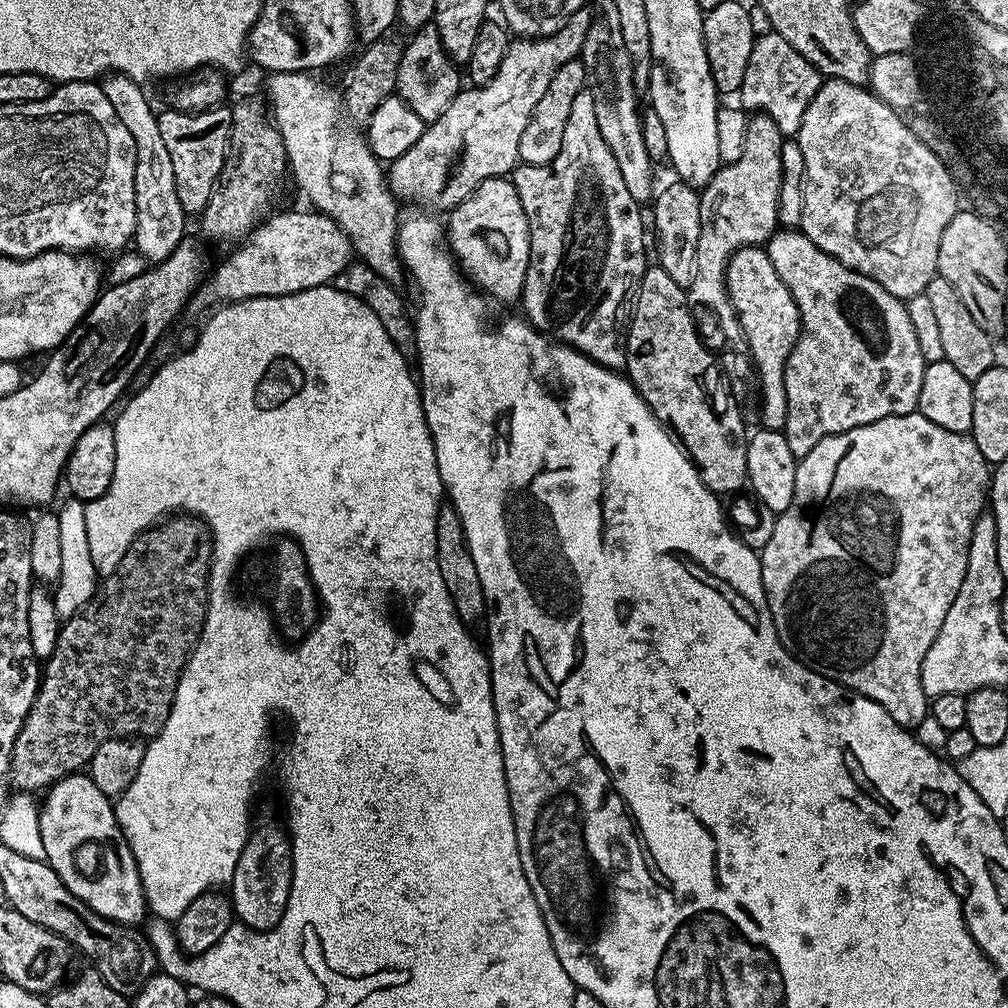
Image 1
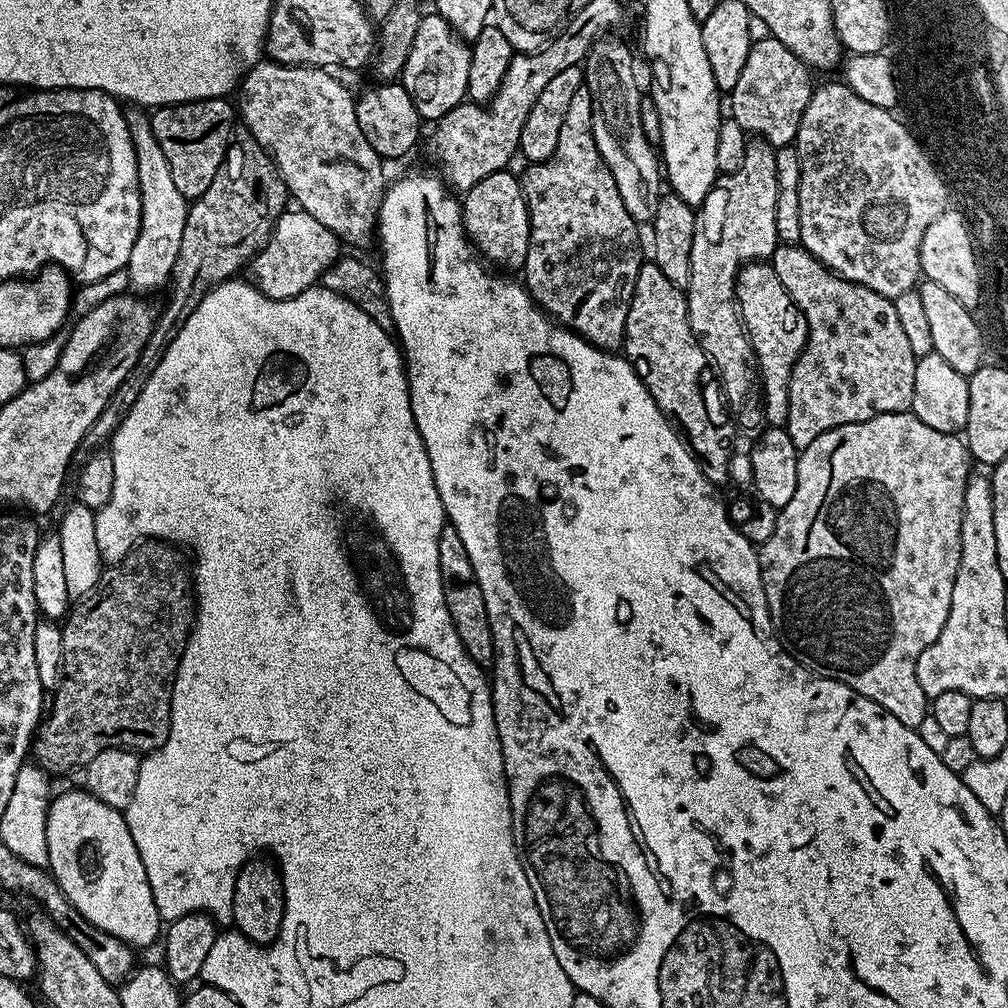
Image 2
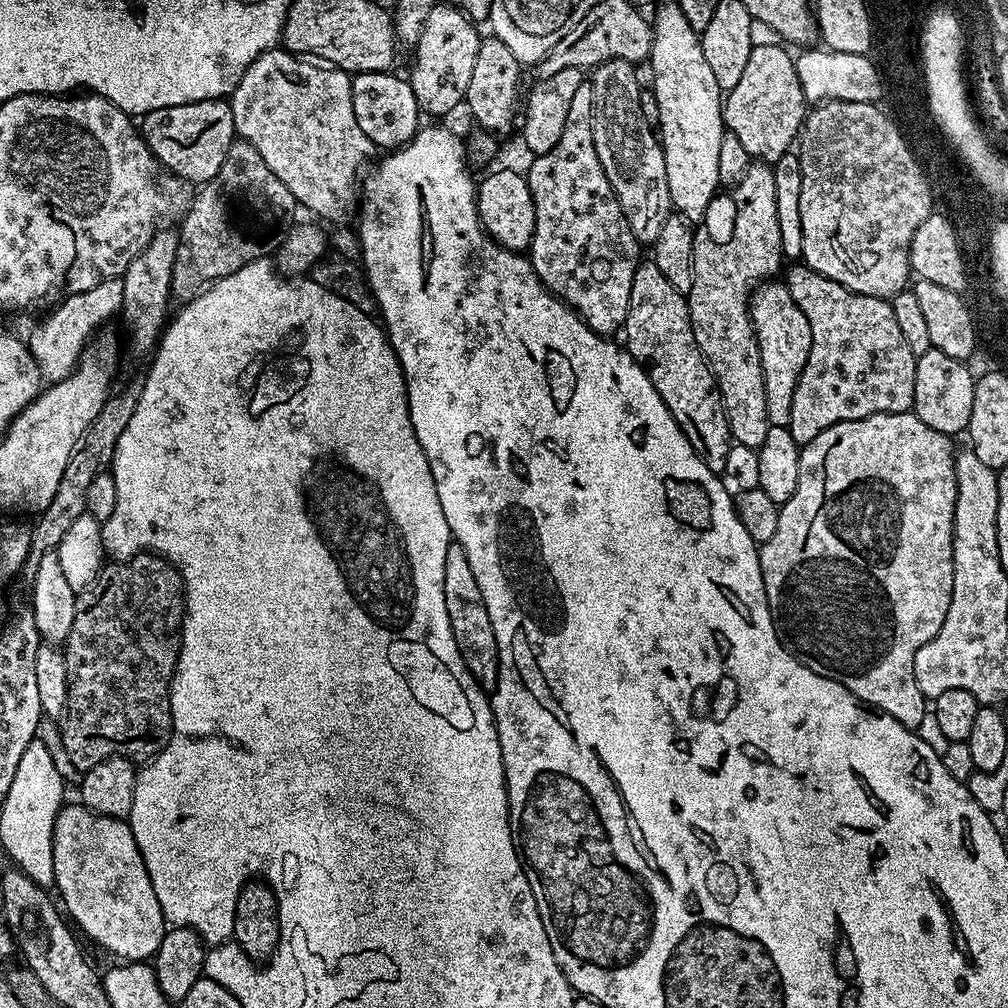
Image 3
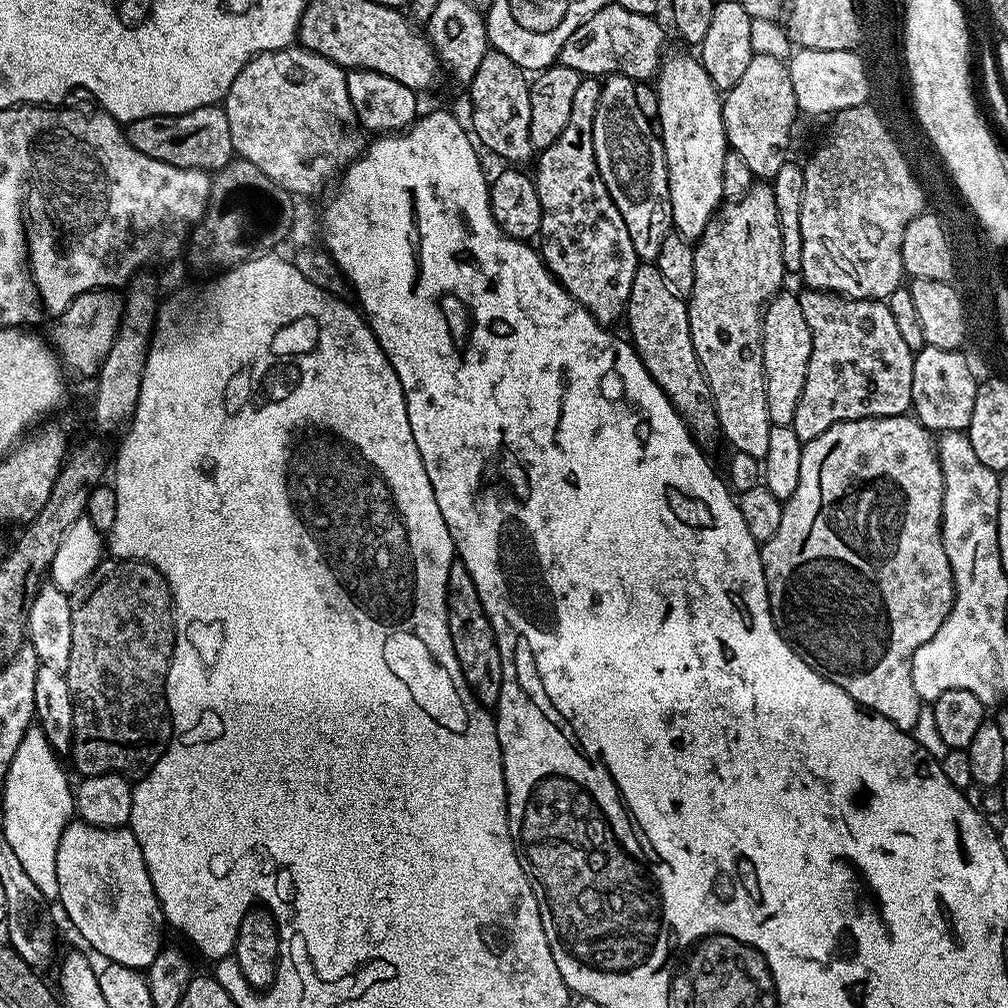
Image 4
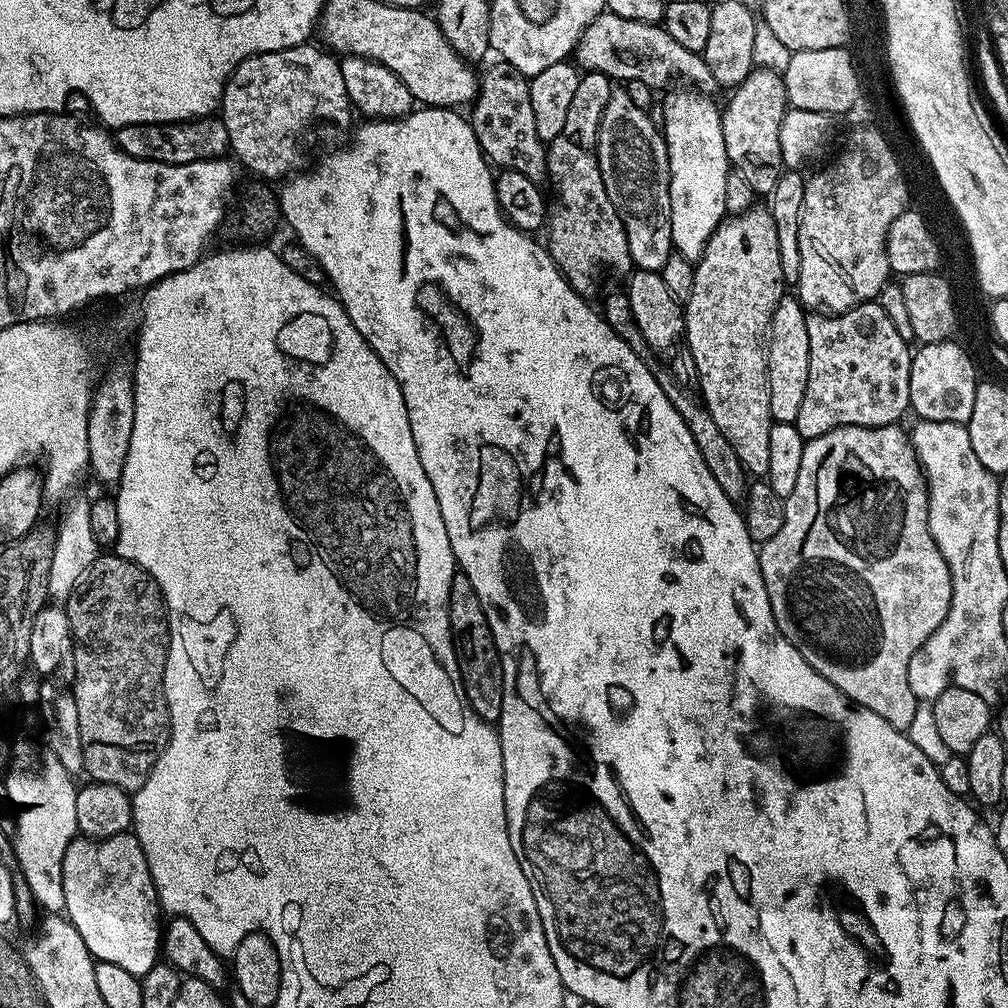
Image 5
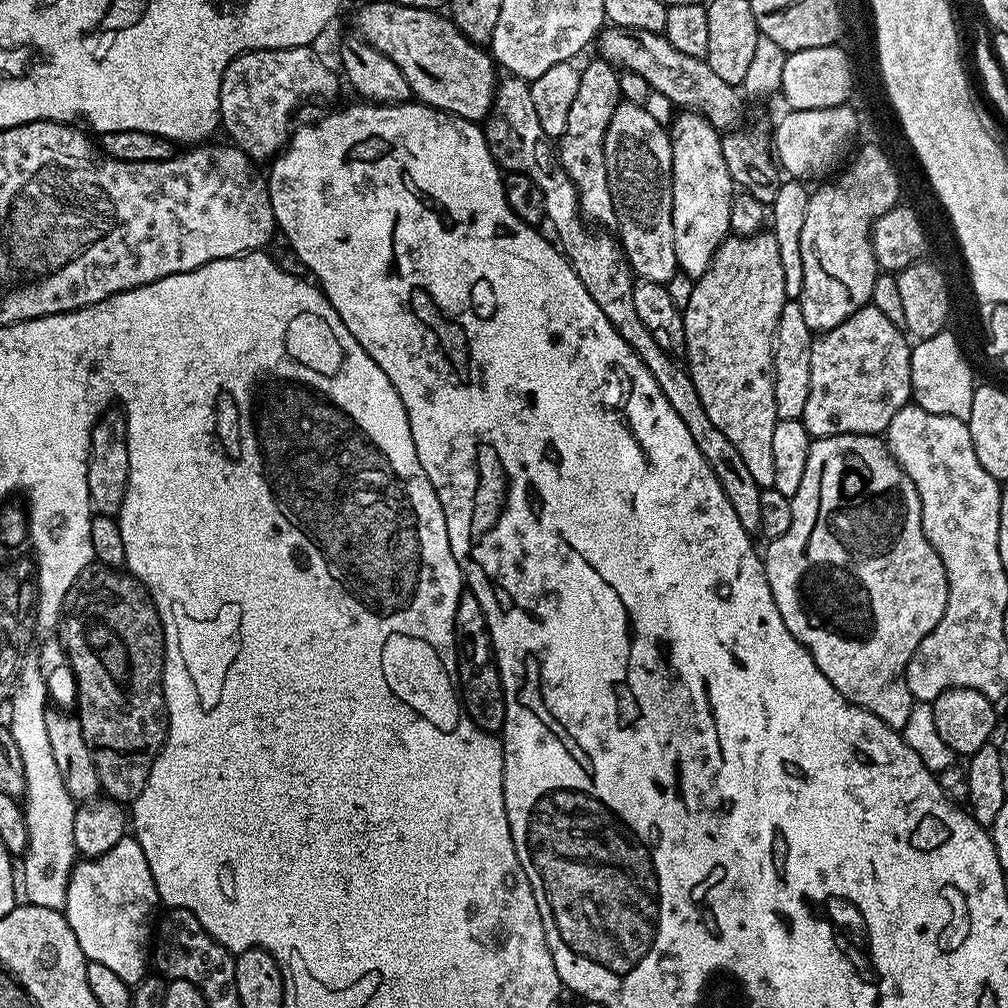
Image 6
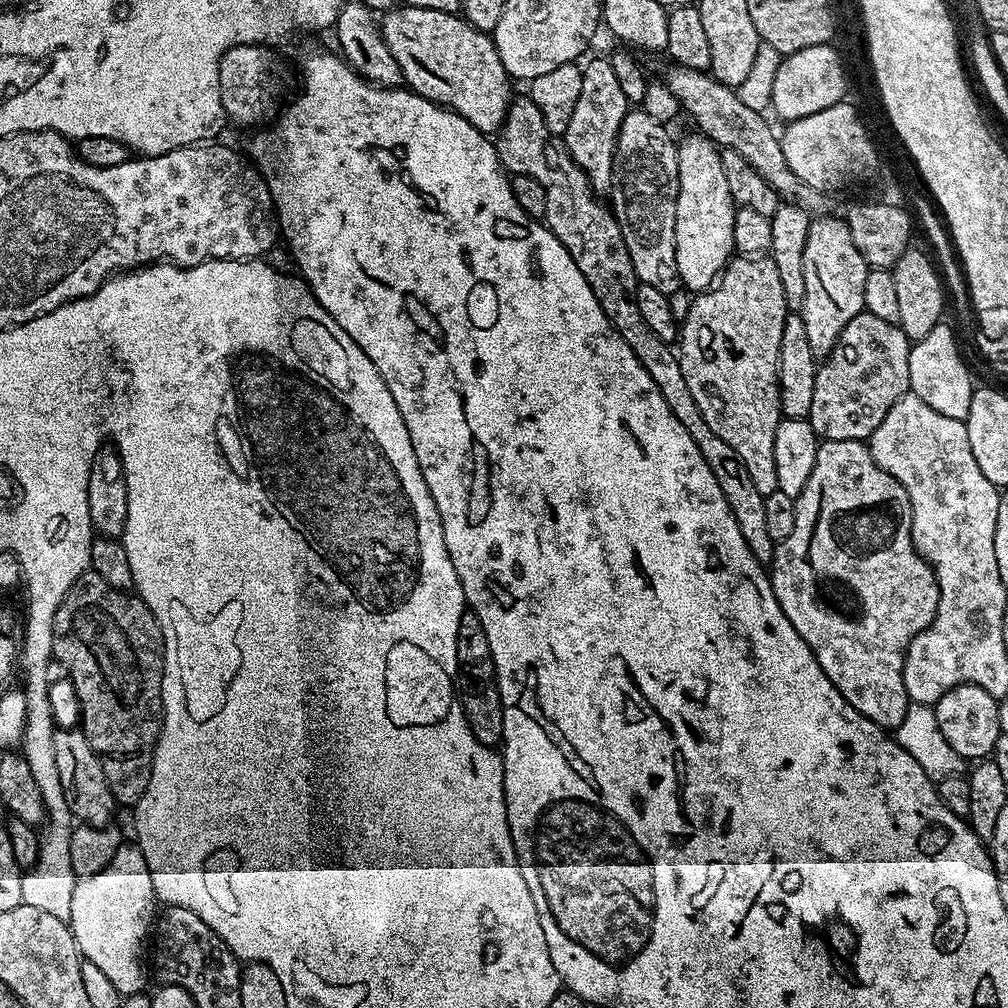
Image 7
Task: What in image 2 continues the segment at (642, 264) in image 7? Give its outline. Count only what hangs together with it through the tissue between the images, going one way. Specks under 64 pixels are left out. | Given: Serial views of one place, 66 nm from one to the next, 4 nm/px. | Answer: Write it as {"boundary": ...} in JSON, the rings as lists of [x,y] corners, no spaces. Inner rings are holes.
{"boundary":[[[605,34],[595,40],[588,55],[582,61],[584,87],[590,90],[592,99],[592,129],[594,142],[622,194],[626,210],[635,218],[637,225],[647,225],[658,210],[662,195],[662,164],[657,149],[646,140],[639,117],[642,95],[636,81],[636,68],[632,65],[632,52],[616,37]]]}

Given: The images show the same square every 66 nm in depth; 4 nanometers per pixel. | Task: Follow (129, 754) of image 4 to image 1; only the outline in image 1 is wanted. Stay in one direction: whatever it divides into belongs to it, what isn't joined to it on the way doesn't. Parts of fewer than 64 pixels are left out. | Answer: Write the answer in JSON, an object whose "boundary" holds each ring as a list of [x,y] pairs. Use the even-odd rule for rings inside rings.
{"boundary":[[[176,514],[171,518],[161,519],[149,526],[132,543],[130,550],[126,550],[126,554],[122,554],[122,562],[118,562],[118,570],[114,570],[114,574],[105,576],[99,581],[96,593],[88,599],[84,609],[75,612],[74,615],[67,617],[61,623],[58,642],[54,646],[50,658],[43,665],[40,688],[37,690],[34,702],[30,706],[30,714],[26,714],[26,722],[22,722],[22,730],[18,730],[18,738],[14,742],[12,774],[10,777],[10,784],[13,789],[36,794],[39,788],[41,790],[47,789],[60,781],[63,776],[79,773],[81,769],[90,764],[95,751],[102,743],[120,737],[154,738],[163,730],[176,697],[176,687],[180,681],[180,675],[186,666],[188,655],[198,642],[204,619],[208,613],[208,567],[211,564],[212,533],[208,531],[208,526],[203,520],[198,520],[196,517],[187,514]]]}

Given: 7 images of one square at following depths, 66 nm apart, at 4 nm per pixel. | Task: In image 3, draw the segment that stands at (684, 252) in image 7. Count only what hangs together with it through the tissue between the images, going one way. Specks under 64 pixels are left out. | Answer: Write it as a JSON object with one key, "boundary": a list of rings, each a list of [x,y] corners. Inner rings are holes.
{"boundary":[[[674,2],[664,4],[656,12],[656,20],[651,21],[652,26],[652,55],[650,57],[650,65],[652,64],[652,83],[650,89],[657,96],[658,114],[660,122],[658,125],[658,139],[664,146],[664,157],[666,158],[666,182],[670,190],[670,198],[672,199],[672,207],[679,215],[683,216],[689,222],[699,222],[704,219],[704,211],[706,206],[712,199],[718,195],[718,189],[721,187],[718,178],[718,149],[722,146],[722,138],[726,131],[724,126],[724,110],[722,107],[722,93],[718,82],[714,82],[714,73],[710,71],[710,66],[706,62],[706,54],[702,54],[702,46],[700,45],[700,37],[690,26],[690,22],[686,22],[686,17],[682,14],[682,10]]]}

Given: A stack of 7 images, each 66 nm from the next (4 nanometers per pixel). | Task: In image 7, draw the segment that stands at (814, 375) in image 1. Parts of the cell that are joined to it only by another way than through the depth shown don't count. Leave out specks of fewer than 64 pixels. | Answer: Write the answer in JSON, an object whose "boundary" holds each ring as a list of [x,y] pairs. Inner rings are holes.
{"boundary":[[[859,312],[840,332],[831,354],[823,357],[814,378],[814,398],[806,419],[821,441],[862,440],[882,426],[890,406],[909,395],[910,341],[899,324]]]}

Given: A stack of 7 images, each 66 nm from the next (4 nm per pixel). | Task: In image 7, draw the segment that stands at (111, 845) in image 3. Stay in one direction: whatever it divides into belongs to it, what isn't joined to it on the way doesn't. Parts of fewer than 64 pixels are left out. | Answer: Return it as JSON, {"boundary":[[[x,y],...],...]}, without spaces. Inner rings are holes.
{"boundary":[[[139,847],[121,851],[112,863],[98,874],[77,879],[74,894],[70,898],[70,918],[67,923],[76,939],[76,947],[87,963],[98,966],[121,997],[134,996],[145,991],[144,964],[140,955],[144,952],[144,939],[149,939],[158,916],[158,901],[152,872],[146,866],[146,858]]]}

